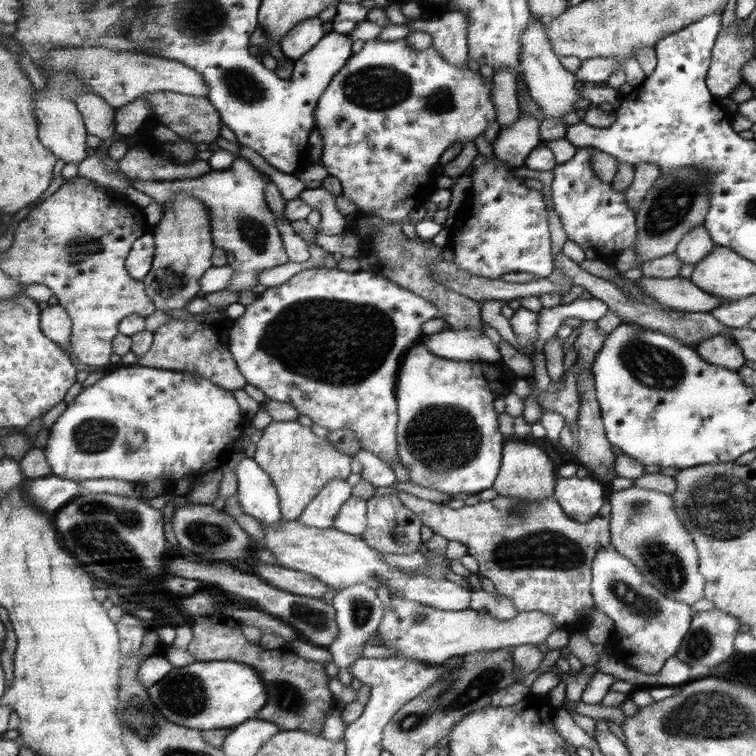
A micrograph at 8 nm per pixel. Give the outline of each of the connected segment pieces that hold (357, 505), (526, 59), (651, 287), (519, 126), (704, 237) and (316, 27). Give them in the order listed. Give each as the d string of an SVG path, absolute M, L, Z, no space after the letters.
M351 496L338 511L334 528L361 537L368 526L367 499Z
M533 18L525 32L523 32L523 48L521 53L521 67L525 72L525 83L529 88L532 100L538 104L538 108L544 113L546 120L563 121L564 115L574 112L574 104L581 99L580 82L575 73L565 69L554 54L548 37L545 33L545 23L539 18Z
M642 276L641 278L638 278L638 280L631 281L635 282L635 284L641 288L641 291L646 296L651 296L655 302L659 302L659 304L663 304L663 306L671 308L671 310L680 310L689 313L710 313L711 310L714 310L714 308L718 305L728 303L728 300L722 300L713 294L704 292L701 288L698 288L698 286L696 286L691 279L684 279L681 277L646 278L646 276Z
M520 113L514 124L501 127L491 145L494 156L515 169L526 166L526 158L541 144L540 125L534 117Z
M701 224L700 226L695 226L688 234L684 235L675 253L683 264L696 266L711 253L715 246L706 227Z
M318 17L301 22L279 42L282 52L294 62L302 58L325 36L322 26Z

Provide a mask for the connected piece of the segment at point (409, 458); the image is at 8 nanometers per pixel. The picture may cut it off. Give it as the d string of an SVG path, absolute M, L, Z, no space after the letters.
M420 341L407 350L401 358L401 368L397 374L397 443L401 463L404 468L408 468L410 482L453 495L458 492L479 494L493 488L496 474L501 470L502 448L505 446L504 435L498 432L498 414L494 410L498 392L490 388L488 376L506 376L506 388L512 386L517 378L516 375L509 377L501 363L502 360L486 362L442 358L431 353Z

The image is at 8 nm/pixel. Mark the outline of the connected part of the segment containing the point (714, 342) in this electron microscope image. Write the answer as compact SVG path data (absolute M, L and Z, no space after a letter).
M727 334L705 338L697 344L695 350L706 362L733 371L738 371L746 360L737 343Z

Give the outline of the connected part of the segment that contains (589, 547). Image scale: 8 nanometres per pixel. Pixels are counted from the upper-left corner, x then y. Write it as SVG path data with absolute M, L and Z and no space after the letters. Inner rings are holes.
M404 491L399 492L398 498L436 534L440 534L449 541L465 544L470 556L474 556L477 560L479 572L492 580L500 594L512 600L518 614L520 612L548 614L554 621L554 630L564 630L568 634L586 629L585 624L579 621L582 621L580 612L588 610L588 607L595 607L592 593L593 560L599 550L612 541L612 506L608 499L601 506L597 516L583 524L571 519L554 498L526 502L519 498L498 495L493 500L480 501L471 506L464 505L459 509L452 509L447 504L433 503Z

